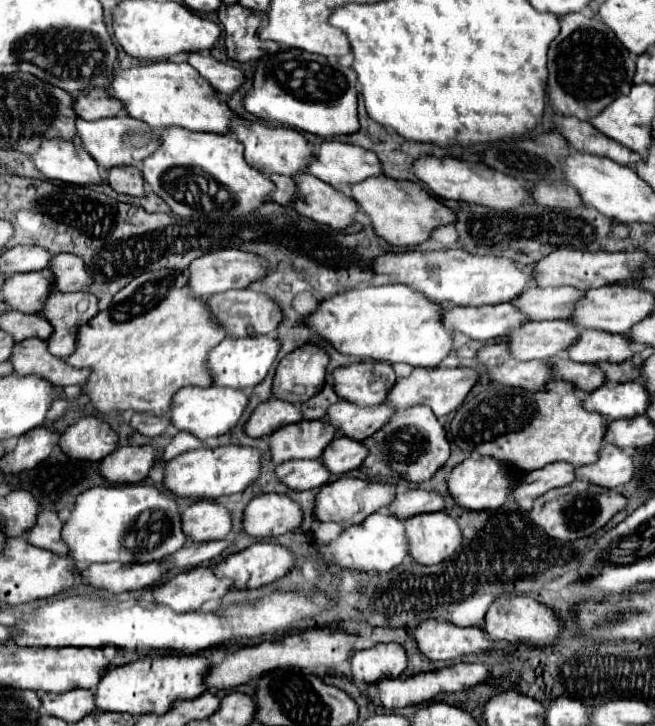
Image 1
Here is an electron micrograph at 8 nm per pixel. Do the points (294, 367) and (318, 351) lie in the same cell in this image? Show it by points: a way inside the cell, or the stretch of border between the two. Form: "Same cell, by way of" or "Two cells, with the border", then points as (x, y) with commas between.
Same cell, by way of (304, 373)

